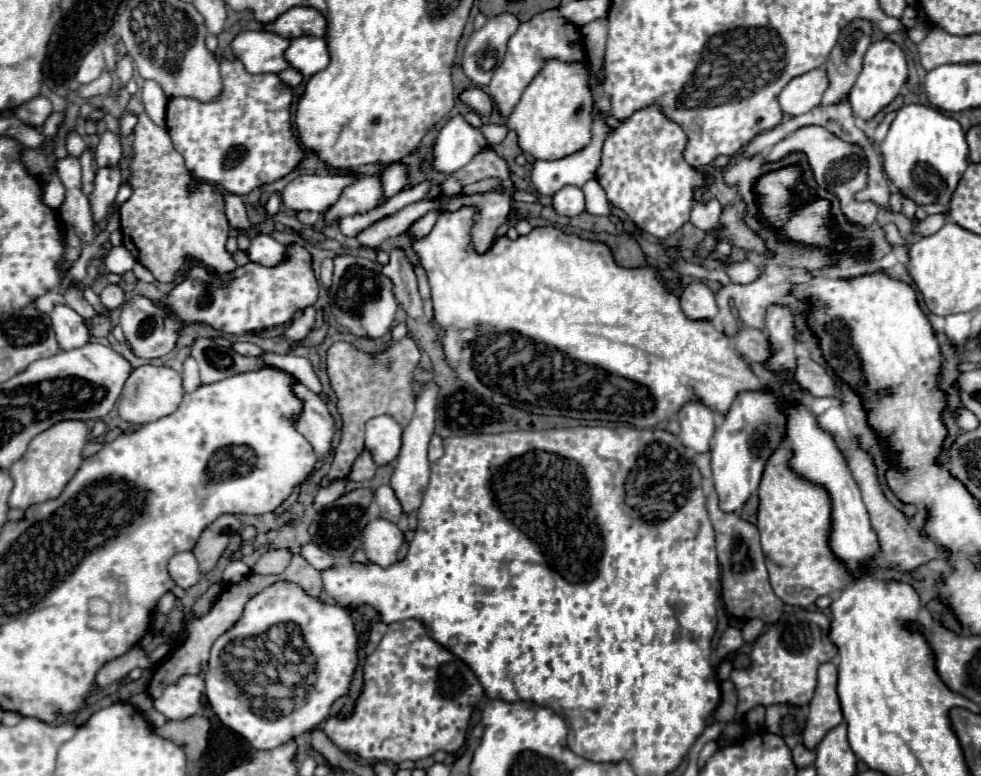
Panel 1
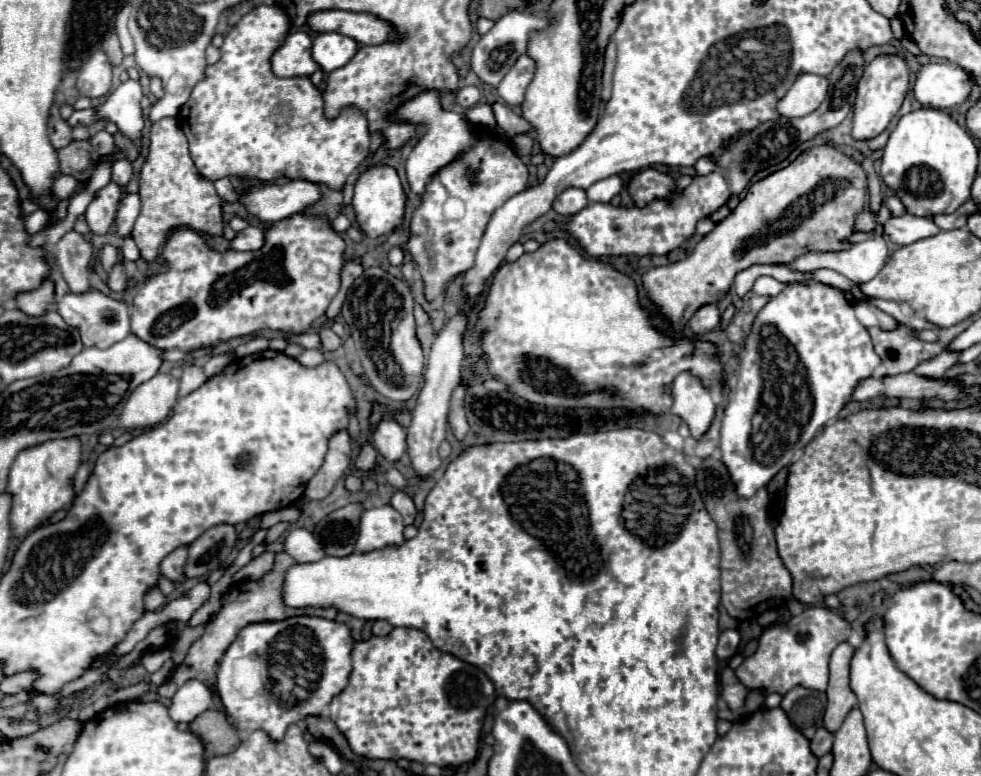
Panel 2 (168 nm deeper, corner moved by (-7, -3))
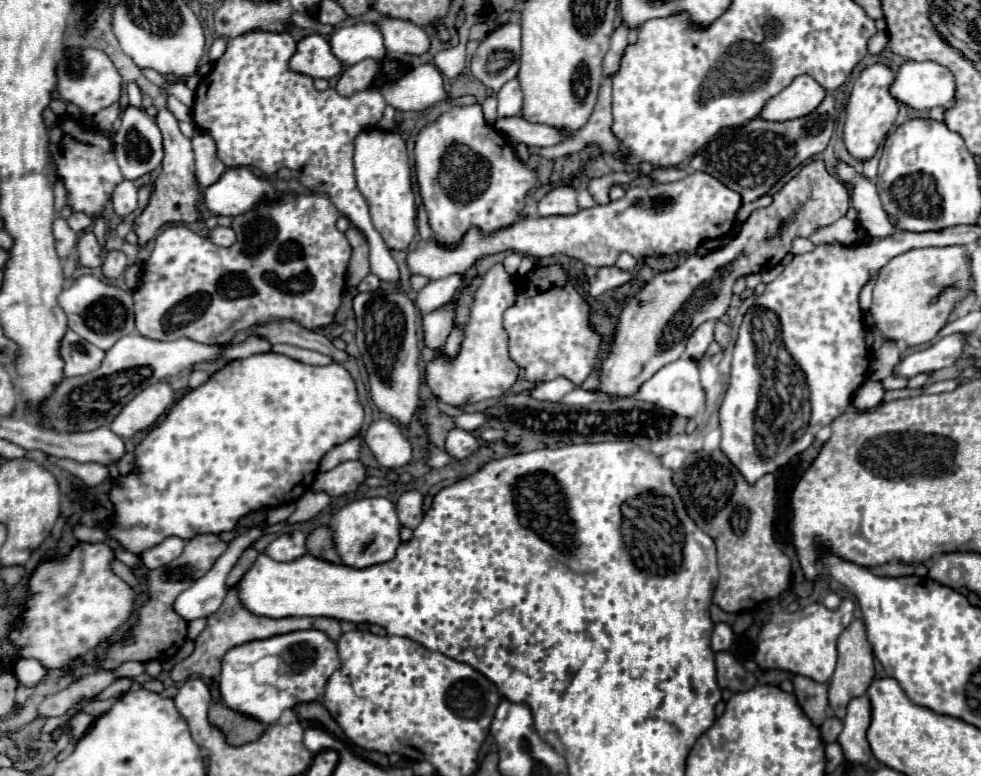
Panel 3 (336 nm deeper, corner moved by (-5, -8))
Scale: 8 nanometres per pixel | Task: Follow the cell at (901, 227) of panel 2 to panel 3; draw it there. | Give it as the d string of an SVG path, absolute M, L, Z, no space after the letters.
M842 162L838 164L838 178L852 186L852 206L860 212L858 224L864 228L868 236L888 238L900 232L896 224L890 222L886 210L882 208L876 186L870 180L866 180L858 170Z

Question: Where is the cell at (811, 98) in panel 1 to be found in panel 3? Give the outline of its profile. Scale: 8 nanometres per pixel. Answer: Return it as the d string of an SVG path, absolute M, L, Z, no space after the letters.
M798 76L786 86L778 96L774 96L762 110L760 118L786 122L794 118L802 118L818 108L824 100L826 90L812 76Z

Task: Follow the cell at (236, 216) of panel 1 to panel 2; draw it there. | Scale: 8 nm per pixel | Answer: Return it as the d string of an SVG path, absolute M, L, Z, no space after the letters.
M222 177L222 179L216 179L214 181L214 187L216 187L216 193L226 199L226 201L236 201L238 195L236 195L236 189L232 185L232 181L228 177Z

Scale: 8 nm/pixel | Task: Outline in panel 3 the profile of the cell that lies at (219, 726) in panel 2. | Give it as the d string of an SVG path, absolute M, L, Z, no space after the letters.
M212 704L208 710L208 722L226 736L230 746L244 746L254 742L264 732L262 724L256 720L246 720L246 716L238 716L238 712L230 712L230 708L224 704Z

